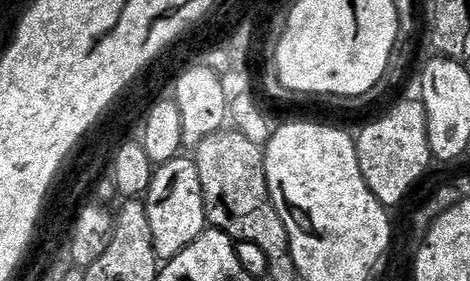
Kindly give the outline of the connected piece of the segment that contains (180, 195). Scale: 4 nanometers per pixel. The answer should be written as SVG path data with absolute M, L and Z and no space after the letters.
M177 158L159 165L152 173L152 184L146 193L150 214L150 234L154 238L156 259L172 260L205 232L208 219L202 198L202 181L198 178L195 159Z

